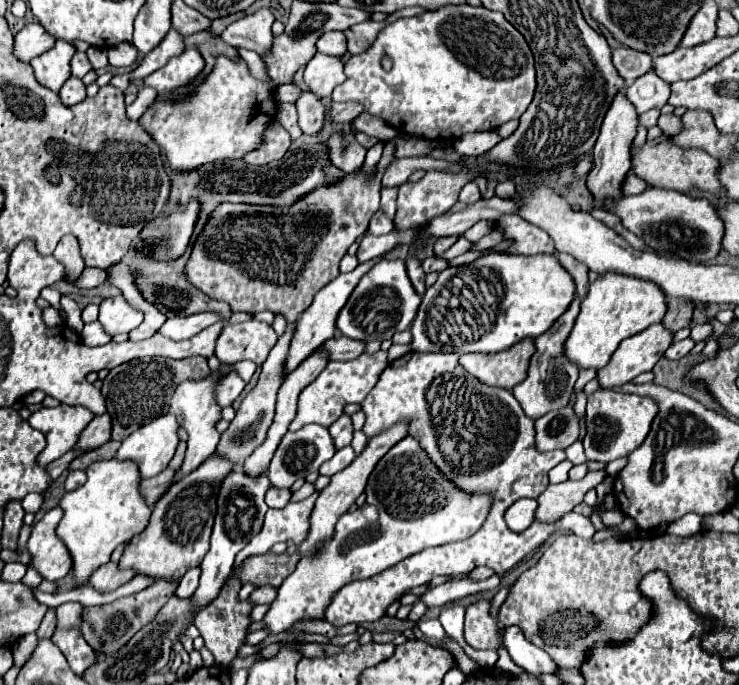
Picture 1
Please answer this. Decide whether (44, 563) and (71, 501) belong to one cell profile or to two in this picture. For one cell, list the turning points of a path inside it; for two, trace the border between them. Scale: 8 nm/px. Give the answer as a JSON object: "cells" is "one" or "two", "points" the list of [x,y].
{"cells":"two","points":[[58,505],[63,510],[63,516],[56,526],[55,533],[62,540],[72,557],[71,571]]}

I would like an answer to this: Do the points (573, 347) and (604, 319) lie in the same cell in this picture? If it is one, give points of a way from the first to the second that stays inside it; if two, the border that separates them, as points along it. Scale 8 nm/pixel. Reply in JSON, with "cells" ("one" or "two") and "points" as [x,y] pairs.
{"cells":"one","points":[[585,328]]}

